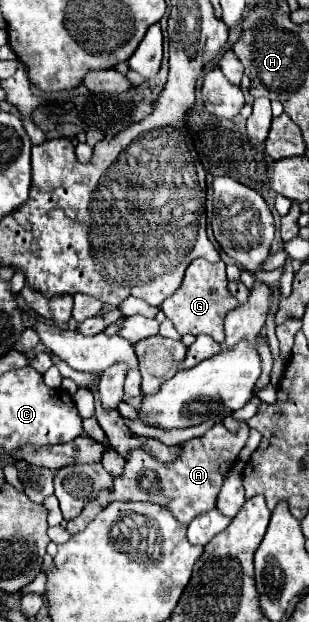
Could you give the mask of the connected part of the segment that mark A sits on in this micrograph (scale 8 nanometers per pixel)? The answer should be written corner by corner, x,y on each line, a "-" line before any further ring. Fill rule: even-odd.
216,424
204,436
184,442
180,458
174,462
168,462
168,464
158,462
152,454
148,454
140,448
132,450
130,458
126,460
126,466
124,466
124,476
114,480
112,492
110,490
100,492
100,496
96,500
92,500
76,520
66,524
66,530
70,534
82,532
88,526
88,522
92,522
96,518
98,512
102,512
108,504
112,504
116,500
160,504
160,506
172,510
172,514
176,516
176,520
180,524
188,526
198,514
214,508
216,496
222,488
224,474
234,464
236,456
240,454
242,446
246,444
246,440
248,440
248,426
246,424
240,424
236,434
228,432
222,424

